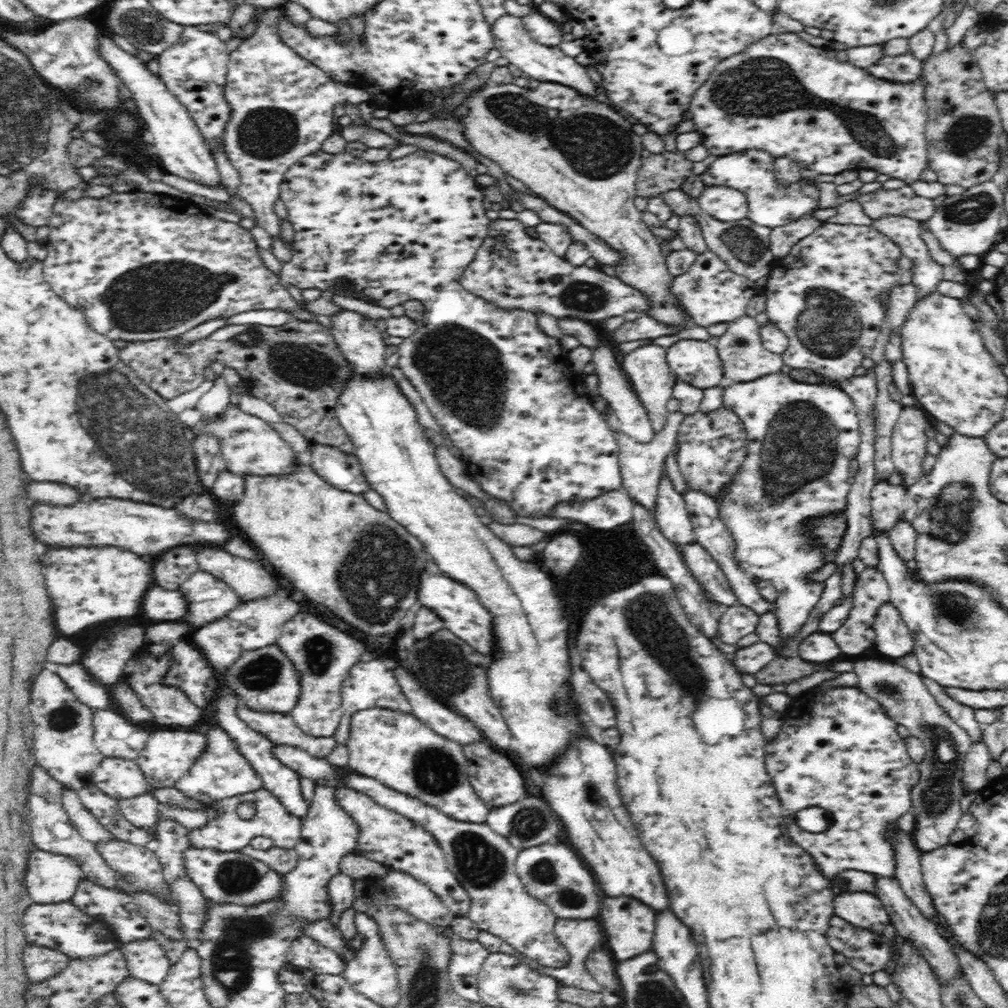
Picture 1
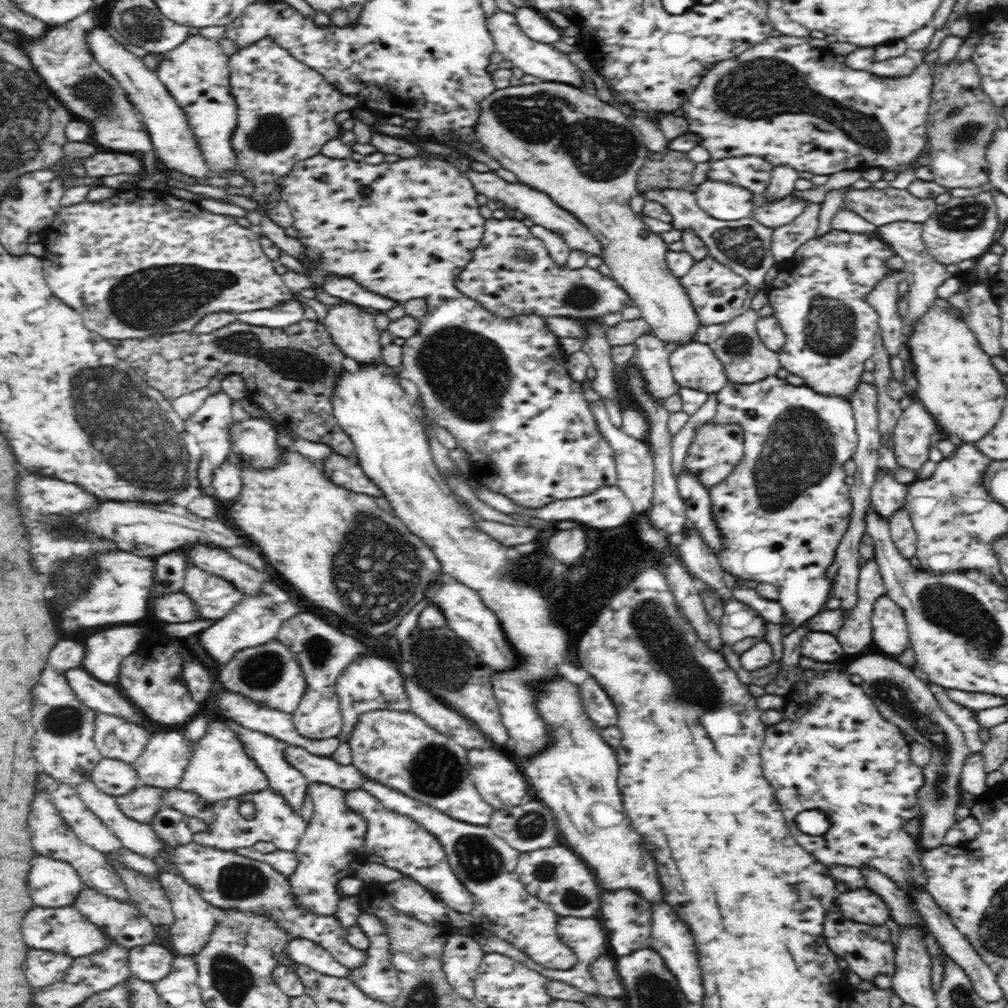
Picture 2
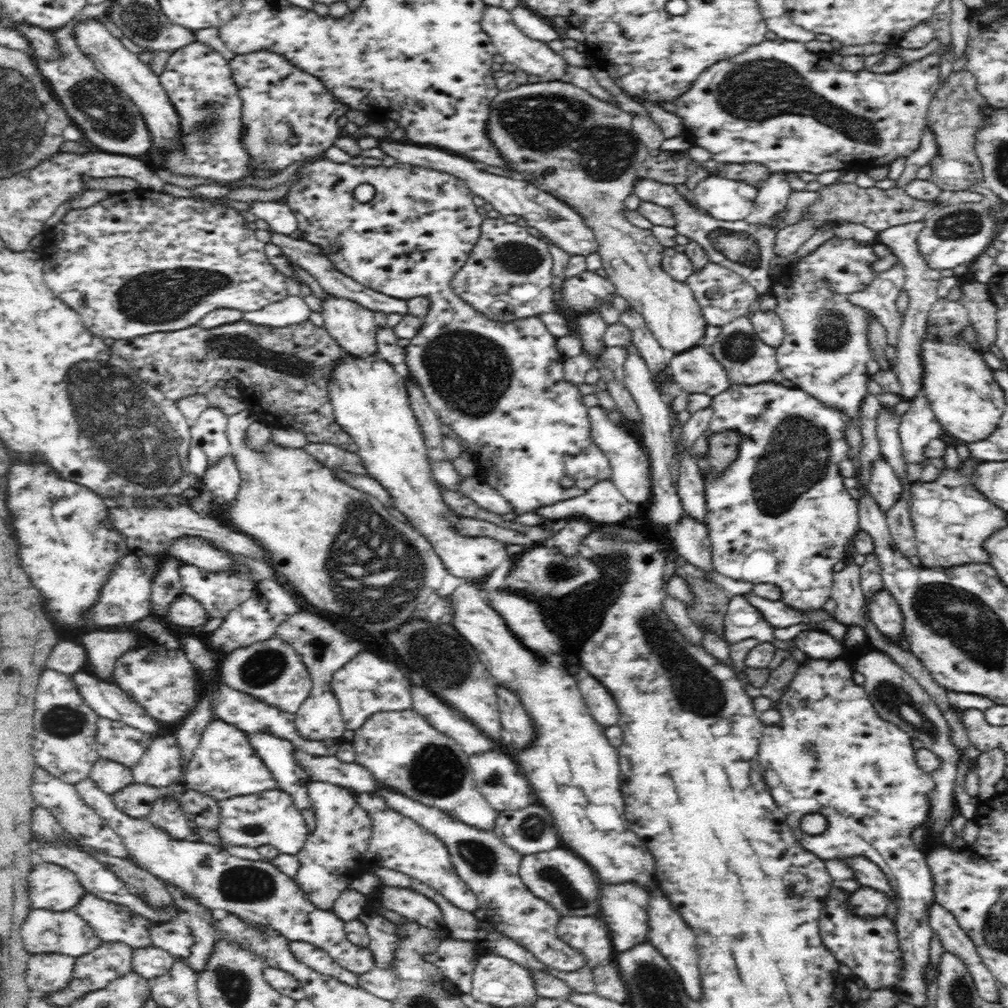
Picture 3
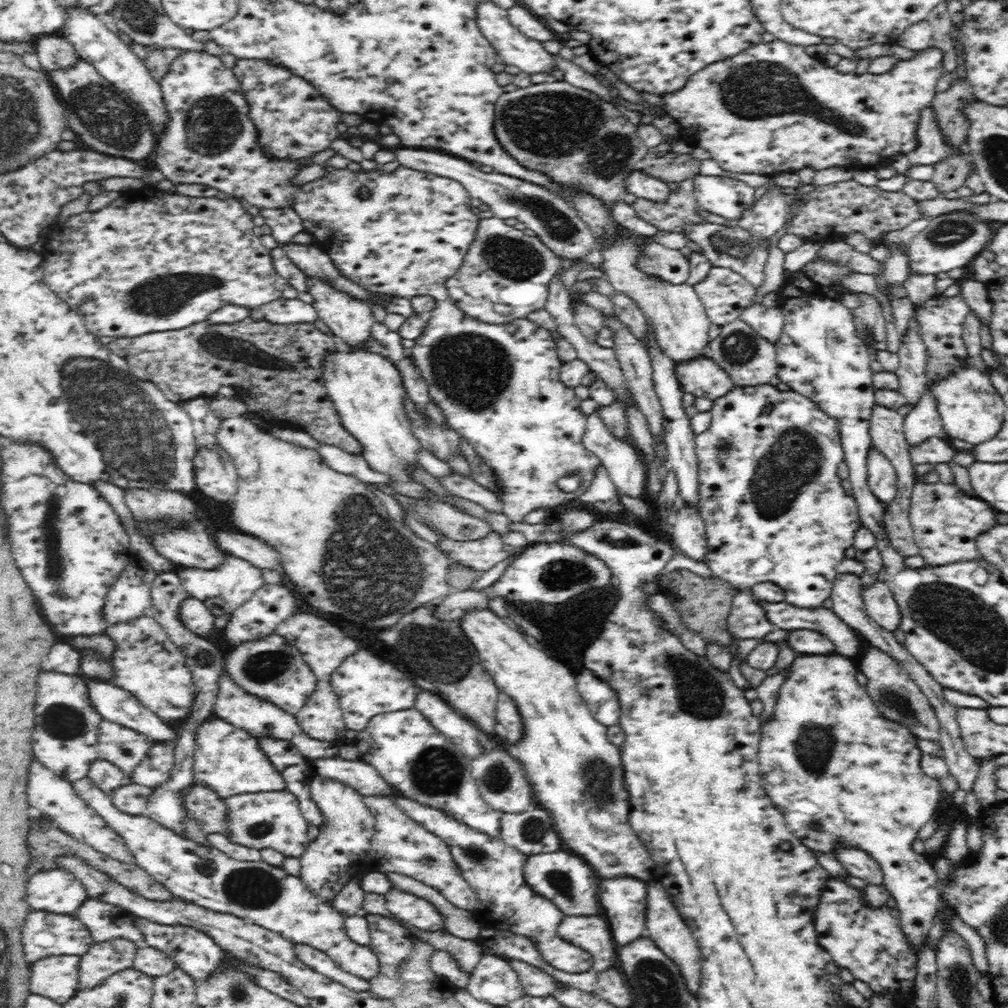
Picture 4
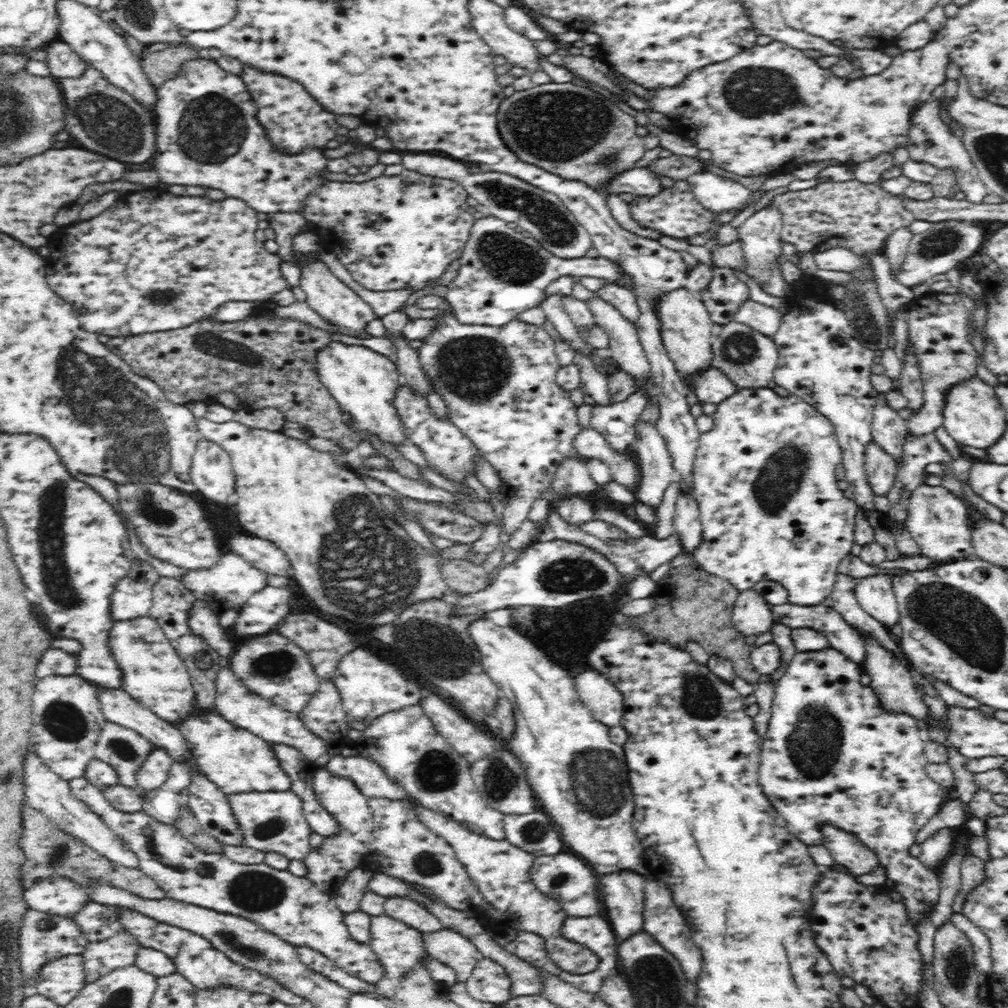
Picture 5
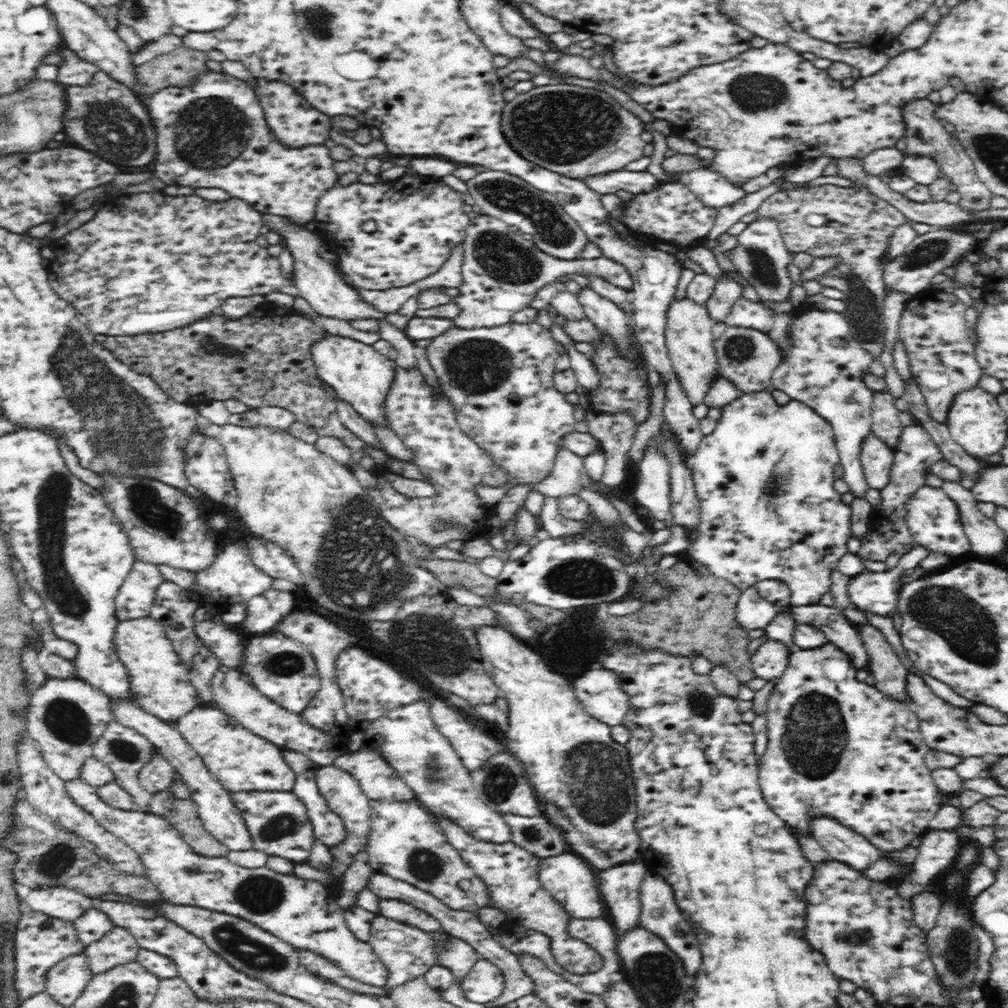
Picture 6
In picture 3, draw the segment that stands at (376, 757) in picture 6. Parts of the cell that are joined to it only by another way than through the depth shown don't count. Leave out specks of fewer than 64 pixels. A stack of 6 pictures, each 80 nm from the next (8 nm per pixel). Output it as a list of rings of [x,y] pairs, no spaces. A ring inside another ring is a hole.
[[[298,750],[294,759],[312,781],[337,784],[355,794],[377,793],[378,788],[382,787],[366,767],[356,762],[342,762],[336,755],[312,756]]]

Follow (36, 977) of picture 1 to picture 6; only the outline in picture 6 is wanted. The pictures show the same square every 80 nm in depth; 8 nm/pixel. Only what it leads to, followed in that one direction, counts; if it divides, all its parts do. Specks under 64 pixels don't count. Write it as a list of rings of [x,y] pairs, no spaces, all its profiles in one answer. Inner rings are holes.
[[[84,953],[70,956],[46,972],[45,992],[62,1006],[73,1006],[74,1002],[82,995],[89,980],[94,974],[89,970],[89,963]]]

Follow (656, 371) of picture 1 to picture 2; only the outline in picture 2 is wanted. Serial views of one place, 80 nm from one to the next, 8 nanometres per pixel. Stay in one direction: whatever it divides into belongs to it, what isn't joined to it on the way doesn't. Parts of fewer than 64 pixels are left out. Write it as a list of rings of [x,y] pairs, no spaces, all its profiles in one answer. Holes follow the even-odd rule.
[[[644,333],[634,343],[635,354],[629,364],[642,373],[646,391],[662,402],[678,394],[681,386],[675,381],[669,363],[673,346],[662,342],[652,333]]]

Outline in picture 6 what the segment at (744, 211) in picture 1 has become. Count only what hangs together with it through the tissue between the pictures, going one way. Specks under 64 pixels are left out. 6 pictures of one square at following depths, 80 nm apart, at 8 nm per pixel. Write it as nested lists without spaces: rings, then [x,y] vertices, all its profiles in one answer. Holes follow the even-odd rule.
[[[699,168],[683,173],[666,173],[666,182],[685,184],[704,205],[710,208],[722,208],[737,203],[746,191],[726,180],[720,173]]]

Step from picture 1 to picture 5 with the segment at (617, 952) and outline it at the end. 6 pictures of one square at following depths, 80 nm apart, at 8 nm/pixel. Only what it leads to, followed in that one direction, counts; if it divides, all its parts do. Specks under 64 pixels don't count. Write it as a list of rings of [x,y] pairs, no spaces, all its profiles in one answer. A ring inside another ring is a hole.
[[[622,870],[600,876],[600,894],[615,937],[626,940],[643,931],[644,878],[640,874]]]

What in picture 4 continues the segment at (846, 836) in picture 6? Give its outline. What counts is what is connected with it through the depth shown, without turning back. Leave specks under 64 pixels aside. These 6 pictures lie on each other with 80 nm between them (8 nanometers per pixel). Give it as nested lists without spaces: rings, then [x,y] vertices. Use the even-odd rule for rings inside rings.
[[[838,845],[834,853],[840,864],[845,866],[848,875],[863,878],[867,881],[867,884],[885,884],[885,877],[880,864],[864,850]]]

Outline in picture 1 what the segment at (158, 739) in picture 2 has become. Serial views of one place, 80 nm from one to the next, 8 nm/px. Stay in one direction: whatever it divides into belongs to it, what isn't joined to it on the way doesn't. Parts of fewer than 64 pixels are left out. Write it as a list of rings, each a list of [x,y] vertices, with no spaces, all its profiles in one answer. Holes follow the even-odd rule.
[[[160,730],[149,734],[147,743],[141,755],[137,758],[138,766],[142,769],[145,779],[155,789],[174,787],[195,763],[195,760],[206,748],[206,736],[194,732],[172,732],[172,730]]]

